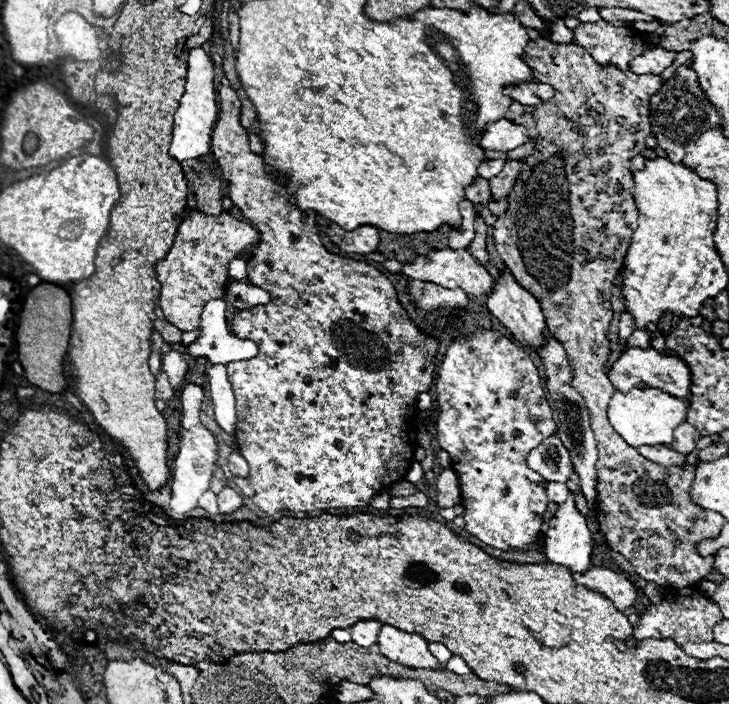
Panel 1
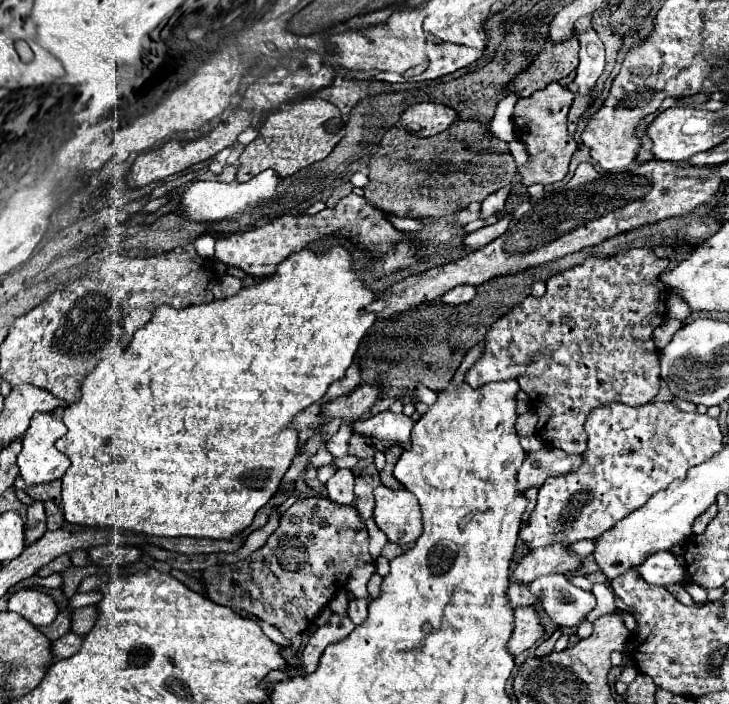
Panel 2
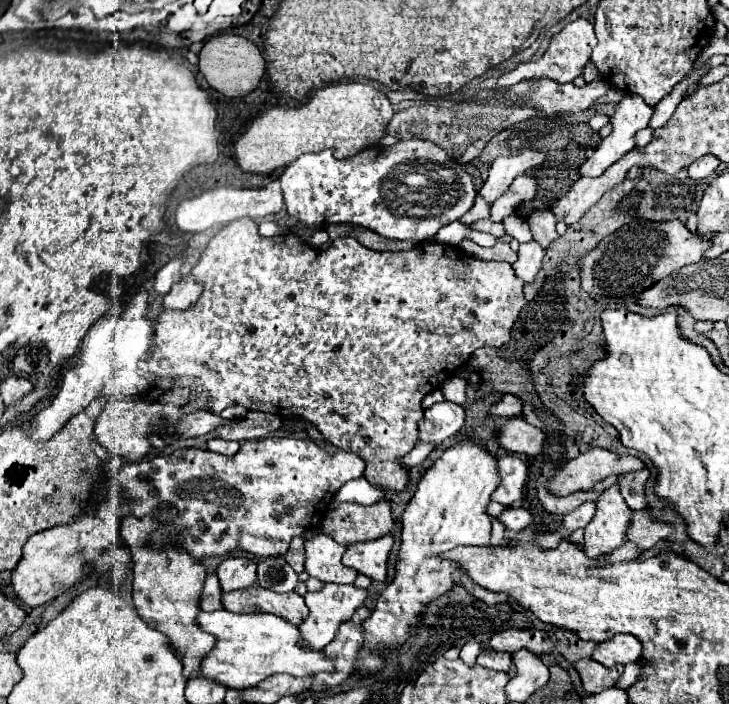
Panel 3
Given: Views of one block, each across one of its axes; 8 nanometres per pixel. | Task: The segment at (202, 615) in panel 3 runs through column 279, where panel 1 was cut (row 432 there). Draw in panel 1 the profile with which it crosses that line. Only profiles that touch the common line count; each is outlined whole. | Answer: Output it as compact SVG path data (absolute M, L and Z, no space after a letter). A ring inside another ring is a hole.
M632 388L628 394L614 392L608 404L608 418L612 428L624 438L632 448L654 446L654 444L670 444L676 426L686 420L686 402L678 400L670 394L664 394L656 388Z

